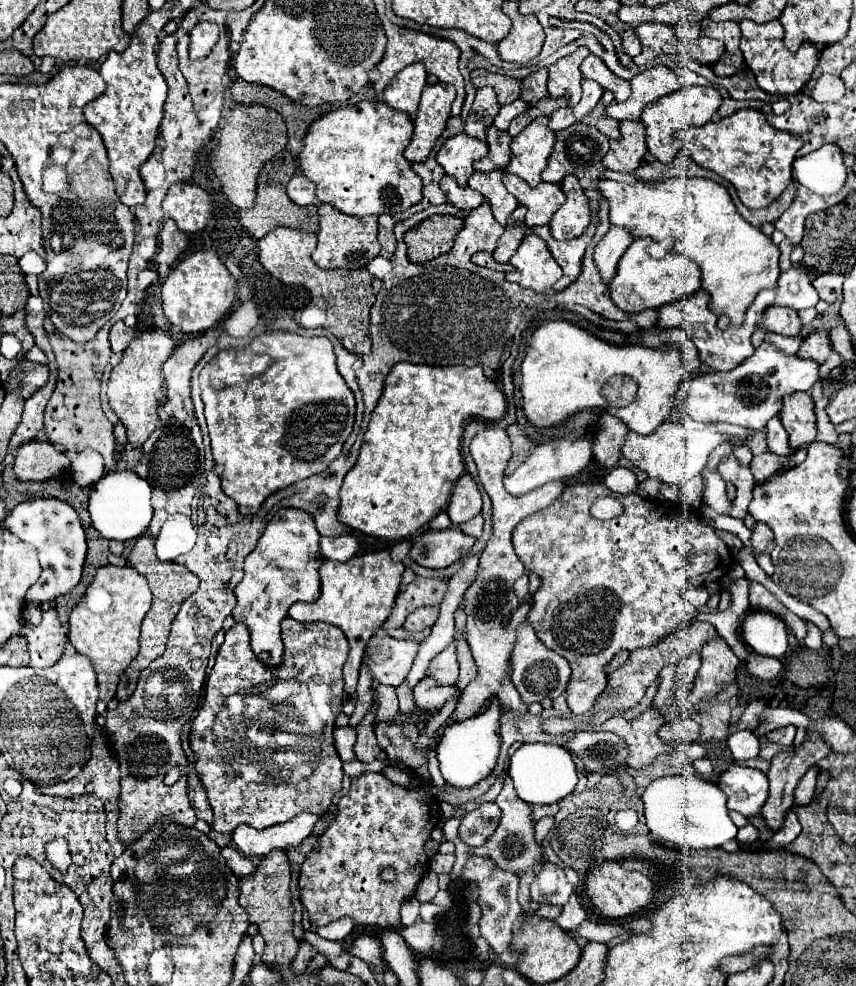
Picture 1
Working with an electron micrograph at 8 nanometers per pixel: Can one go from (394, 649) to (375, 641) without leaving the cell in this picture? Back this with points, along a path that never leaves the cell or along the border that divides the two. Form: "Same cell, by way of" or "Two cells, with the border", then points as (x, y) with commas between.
Same cell, by way of (393, 644)

